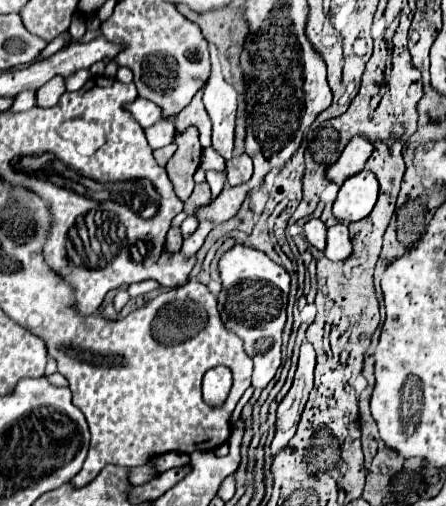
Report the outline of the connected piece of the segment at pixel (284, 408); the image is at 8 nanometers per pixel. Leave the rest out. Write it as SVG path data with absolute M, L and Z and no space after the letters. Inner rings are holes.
M303 341L293 385L277 407L275 439L271 443L271 455L273 457L277 453L281 453L287 447L287 443L291 441L291 437L295 435L295 429L297 429L299 417L303 413L303 407L307 403L309 391L313 389L313 377L315 377L313 373L315 373L315 351L313 351L311 343Z

